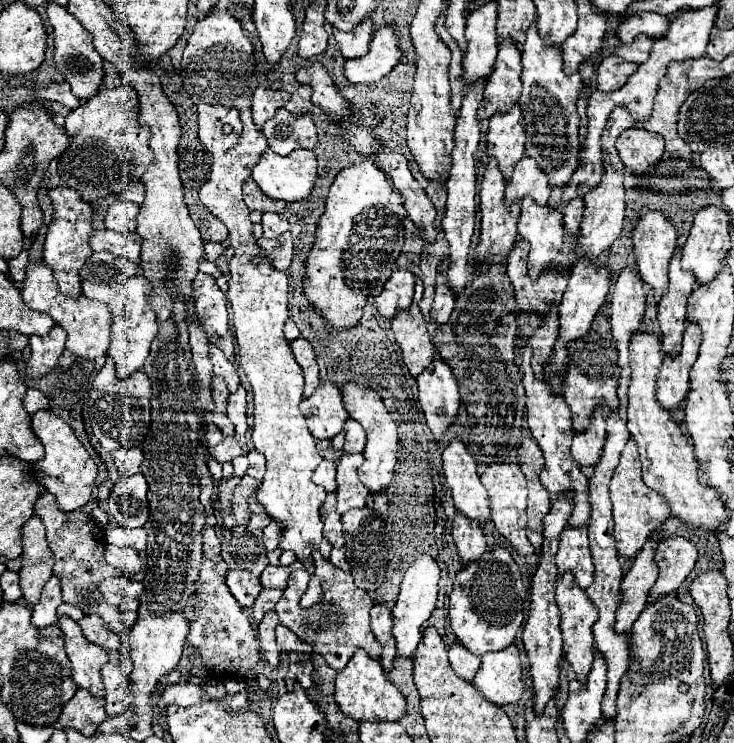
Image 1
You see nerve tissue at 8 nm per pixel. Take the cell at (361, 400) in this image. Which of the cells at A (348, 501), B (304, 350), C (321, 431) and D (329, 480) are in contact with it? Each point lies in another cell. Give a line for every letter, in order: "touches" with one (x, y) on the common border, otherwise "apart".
A: touches (360, 478)
B: apart
C: touches (342, 402)
D: apart

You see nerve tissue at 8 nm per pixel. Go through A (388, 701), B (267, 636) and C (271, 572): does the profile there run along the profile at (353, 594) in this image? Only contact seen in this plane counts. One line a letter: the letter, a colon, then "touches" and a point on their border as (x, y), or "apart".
A: touches (353, 655)
B: touches (277, 616)
C: touches (287, 579)

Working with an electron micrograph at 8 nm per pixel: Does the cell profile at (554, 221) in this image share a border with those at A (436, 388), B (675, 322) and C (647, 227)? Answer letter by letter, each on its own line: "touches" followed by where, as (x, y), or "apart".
A: apart
B: apart
C: apart

